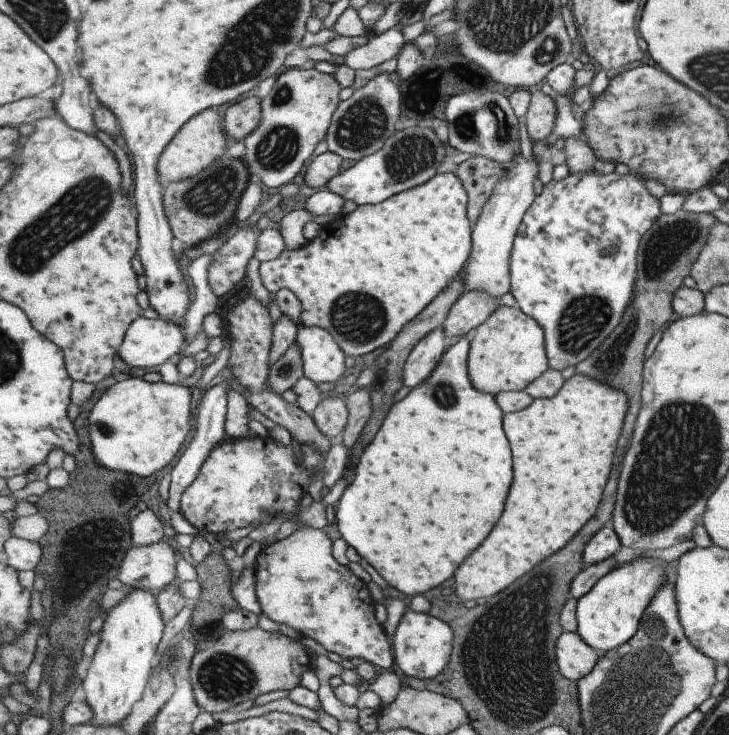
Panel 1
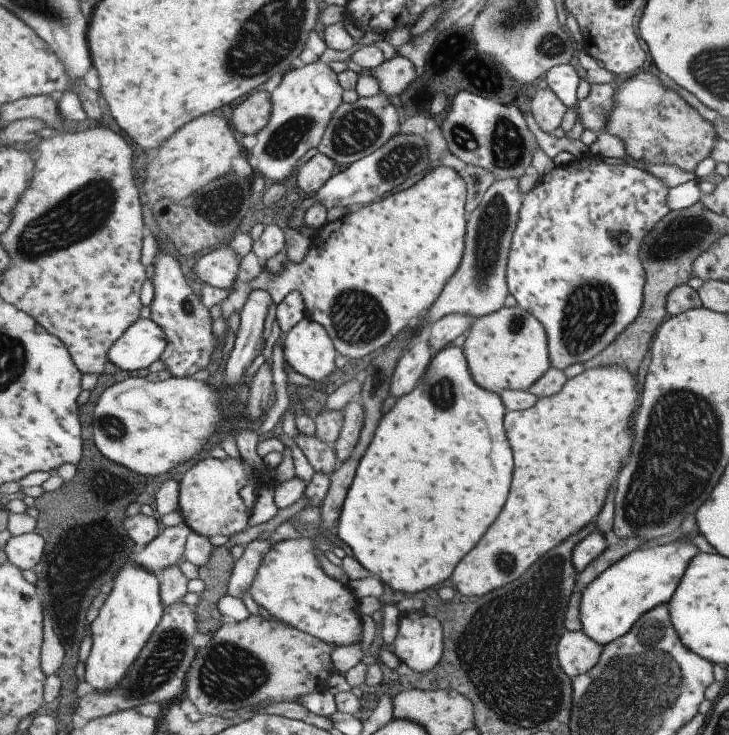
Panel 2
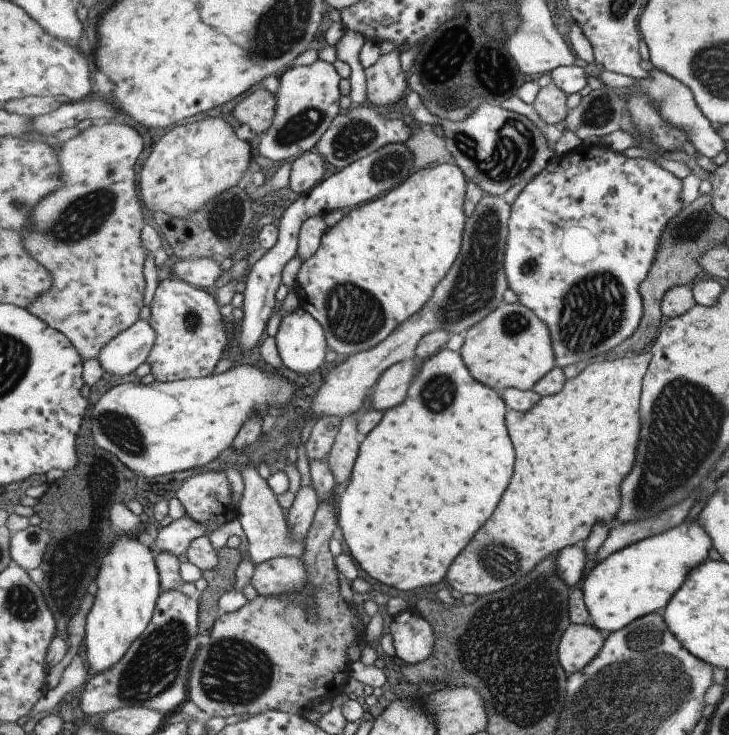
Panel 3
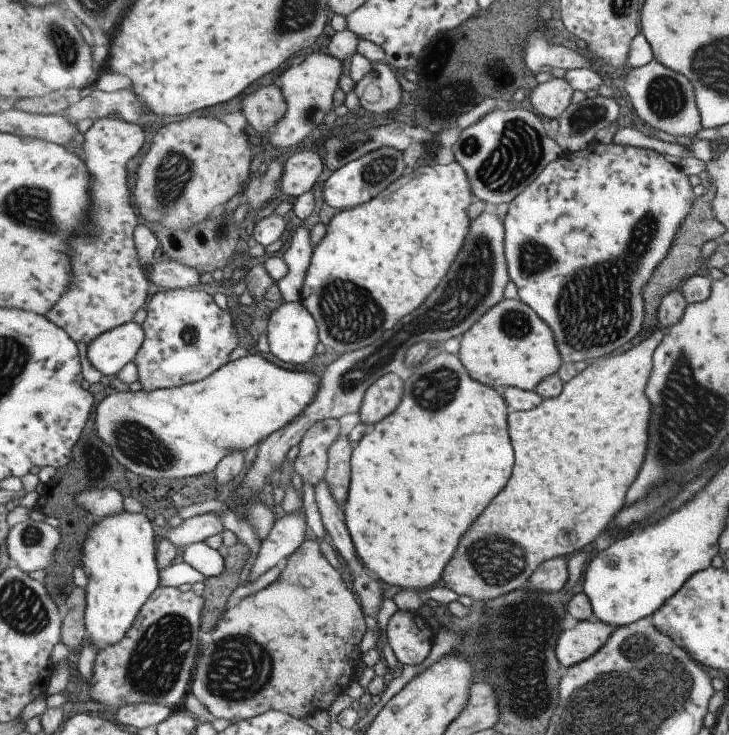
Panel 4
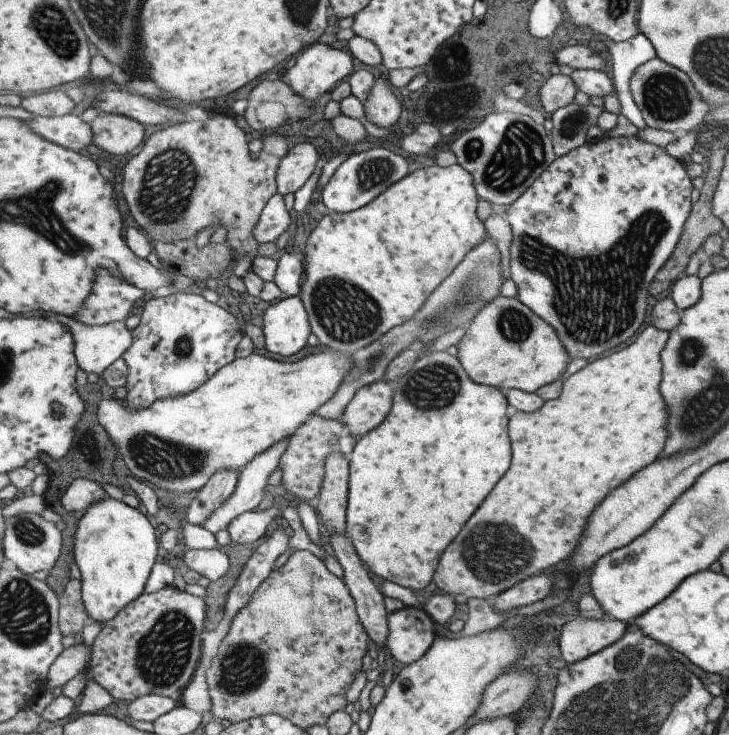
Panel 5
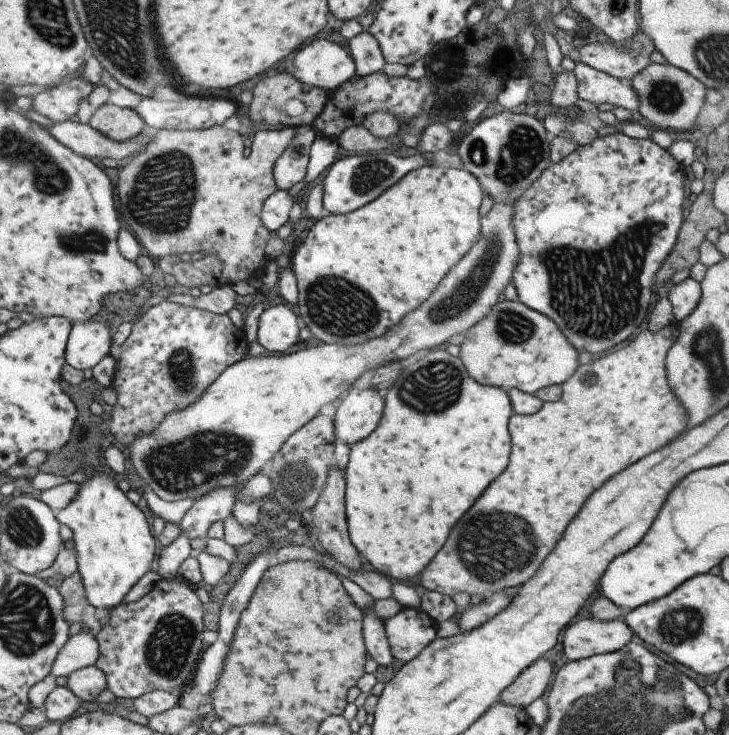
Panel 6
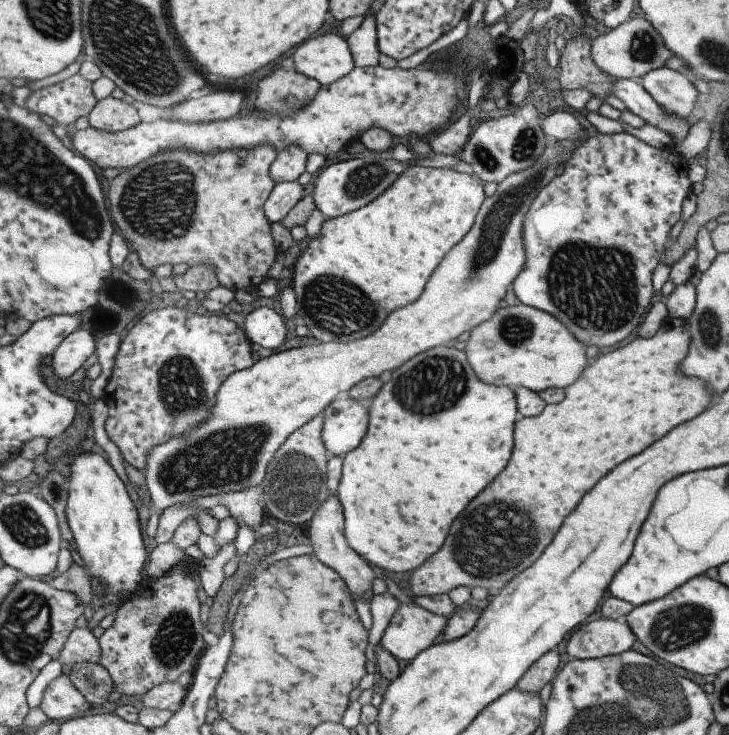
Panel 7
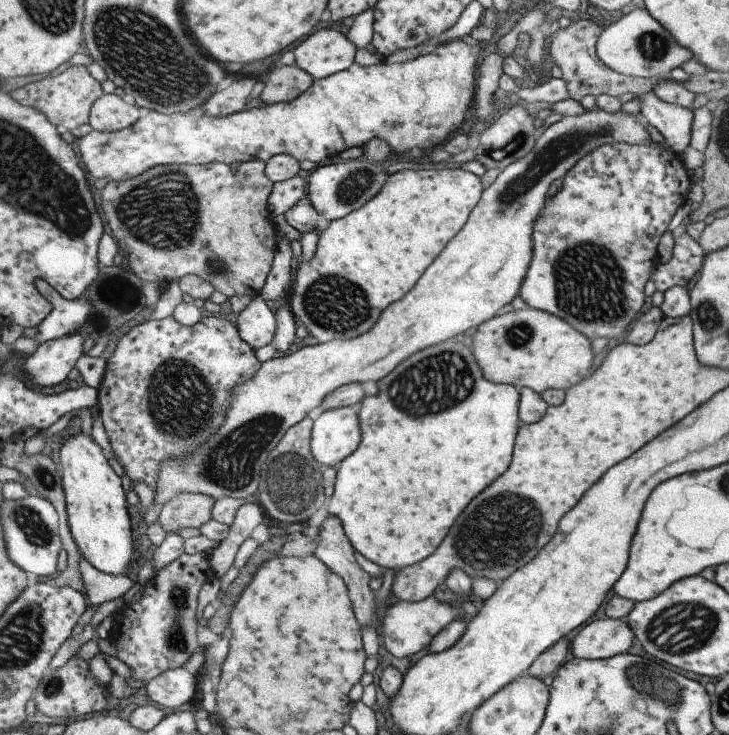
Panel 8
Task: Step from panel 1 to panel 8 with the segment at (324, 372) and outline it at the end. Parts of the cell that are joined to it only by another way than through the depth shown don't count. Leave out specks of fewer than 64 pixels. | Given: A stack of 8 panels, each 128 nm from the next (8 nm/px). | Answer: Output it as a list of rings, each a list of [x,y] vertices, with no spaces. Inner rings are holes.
[[[256,295],[238,314],[236,325],[243,340],[257,350],[275,340],[278,332],[277,313],[269,308],[261,295]]]

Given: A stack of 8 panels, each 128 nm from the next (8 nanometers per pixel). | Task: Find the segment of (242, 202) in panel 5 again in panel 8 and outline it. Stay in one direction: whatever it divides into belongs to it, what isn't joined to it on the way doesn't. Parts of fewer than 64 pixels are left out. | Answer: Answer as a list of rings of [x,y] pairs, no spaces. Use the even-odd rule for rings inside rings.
[[[252,160],[241,163],[237,170],[229,164],[212,162],[206,165],[175,164],[175,166],[155,166],[147,172],[143,172],[137,178],[125,180],[125,182],[111,181],[102,189],[102,207],[104,217],[108,222],[112,235],[117,240],[120,248],[127,254],[128,268],[133,274],[137,274],[141,280],[153,282],[160,287],[160,292],[166,290],[167,284],[173,279],[181,280],[187,275],[199,276],[207,280],[215,287],[216,291],[223,292],[227,298],[231,296],[251,296],[260,295],[263,288],[266,287],[266,280],[274,266],[274,258],[278,250],[278,230],[273,225],[273,219],[270,212],[270,196],[274,191],[275,182],[267,178],[267,162],[264,160]]]

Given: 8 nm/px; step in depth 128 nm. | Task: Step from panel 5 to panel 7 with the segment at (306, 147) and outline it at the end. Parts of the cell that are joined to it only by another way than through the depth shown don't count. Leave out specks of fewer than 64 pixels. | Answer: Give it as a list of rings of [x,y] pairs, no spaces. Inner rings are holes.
[[[292,145],[278,152],[278,159],[271,166],[271,177],[275,183],[297,181],[307,170],[308,152],[301,146]]]

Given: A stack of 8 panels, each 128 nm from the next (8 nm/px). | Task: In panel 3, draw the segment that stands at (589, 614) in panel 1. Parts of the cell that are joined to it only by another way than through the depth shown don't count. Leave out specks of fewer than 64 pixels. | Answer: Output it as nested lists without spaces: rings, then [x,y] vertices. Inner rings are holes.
[[[683,520],[675,528],[667,528],[649,538],[629,544],[627,548],[611,554],[592,567],[584,578],[582,590],[584,600],[591,614],[591,624],[611,635],[622,630],[641,615],[660,612],[677,590],[686,582],[690,570],[709,559],[711,540],[697,520]]]

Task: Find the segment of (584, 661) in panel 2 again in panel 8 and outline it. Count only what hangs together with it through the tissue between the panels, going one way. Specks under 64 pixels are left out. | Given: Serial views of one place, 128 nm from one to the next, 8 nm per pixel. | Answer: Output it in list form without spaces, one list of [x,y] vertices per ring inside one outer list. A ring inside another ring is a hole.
[[[597,619],[572,639],[571,653],[580,659],[608,659],[626,653],[633,640],[632,629],[619,619]]]

